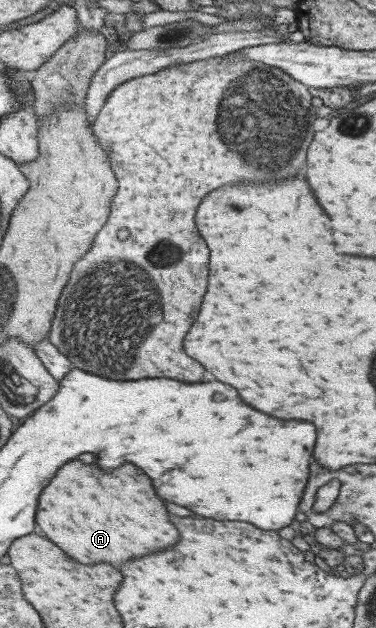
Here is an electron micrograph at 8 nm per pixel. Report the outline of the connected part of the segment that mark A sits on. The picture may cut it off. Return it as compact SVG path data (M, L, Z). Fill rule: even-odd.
M81 461L69 463L41 494L37 523L45 537L85 565L111 563L115 567L151 553L175 547L181 533L169 517L165 501L155 493L153 481L135 465L103 473Z

